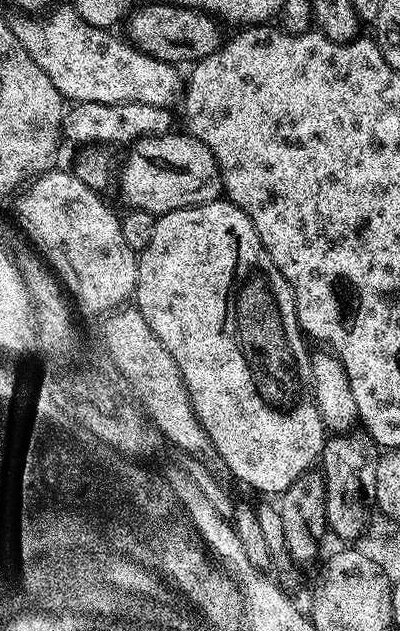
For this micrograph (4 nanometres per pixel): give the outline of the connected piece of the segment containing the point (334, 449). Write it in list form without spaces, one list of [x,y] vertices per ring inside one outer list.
[[[350,431],[325,440],[321,453],[320,469],[325,483],[325,515],[327,526],[336,532],[344,543],[352,543],[364,532],[370,510],[375,506],[377,463],[380,451],[366,431]]]

